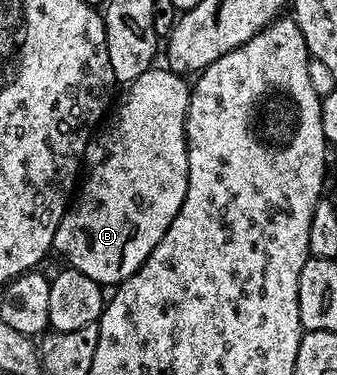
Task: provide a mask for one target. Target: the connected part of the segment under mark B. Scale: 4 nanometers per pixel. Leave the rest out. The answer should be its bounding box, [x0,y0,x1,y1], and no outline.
[52,68,190,285]

